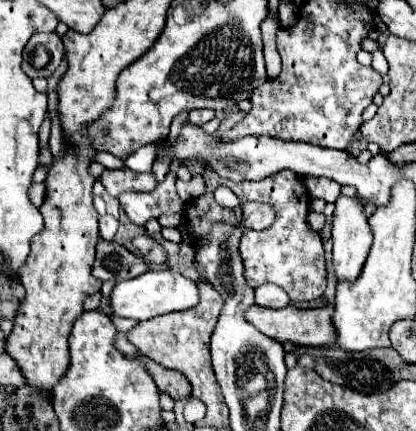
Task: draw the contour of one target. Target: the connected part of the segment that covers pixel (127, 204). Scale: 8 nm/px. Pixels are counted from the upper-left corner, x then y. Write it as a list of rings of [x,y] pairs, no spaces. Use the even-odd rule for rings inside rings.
[[[169,173],[165,177],[165,181],[159,183],[149,193],[121,193],[119,203],[121,203],[123,211],[127,213],[127,217],[131,219],[131,223],[135,223],[139,227],[143,227],[151,217],[161,217],[163,213],[183,213],[183,207],[185,207],[185,201],[175,191],[175,175],[169,177]]]

